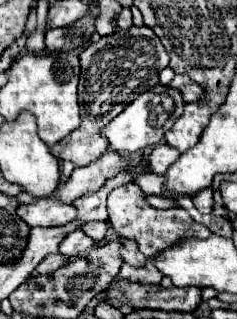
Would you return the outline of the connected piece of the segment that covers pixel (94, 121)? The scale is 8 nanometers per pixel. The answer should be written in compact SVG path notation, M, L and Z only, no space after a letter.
M131 25L131 29L117 29L111 37L101 37L91 43L79 55L81 61L81 81L79 81L79 105L81 105L81 125L51 147L57 159L73 161L77 167L95 161L109 145L101 137L101 127L105 127L113 117L117 117L125 105L129 105L137 95L149 91L159 83L159 73L169 65L169 55L161 45L161 39L153 29L141 25Z

